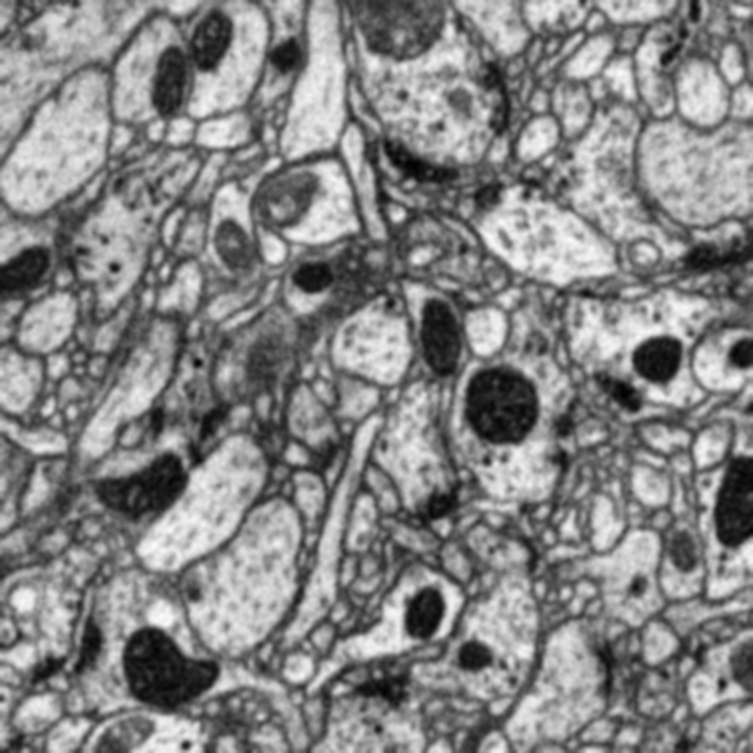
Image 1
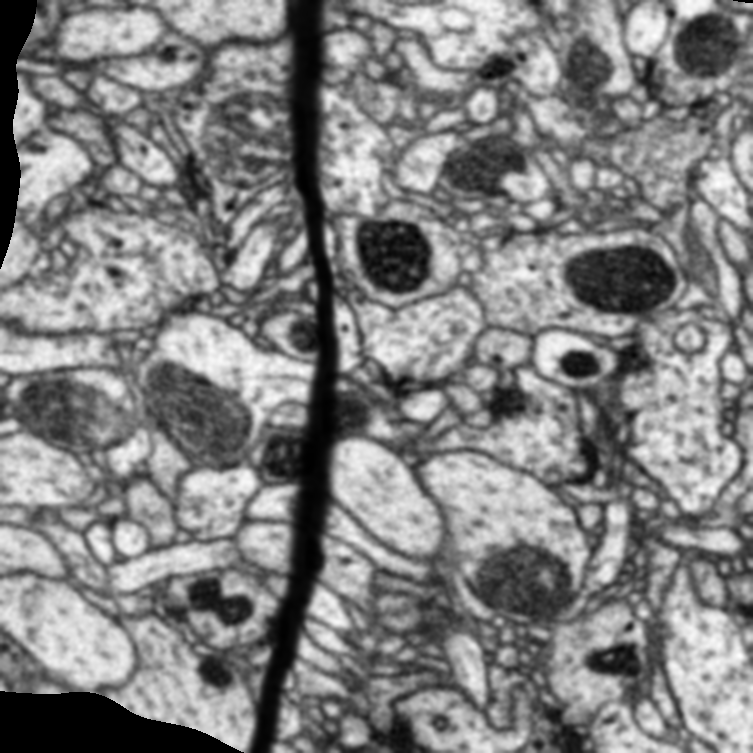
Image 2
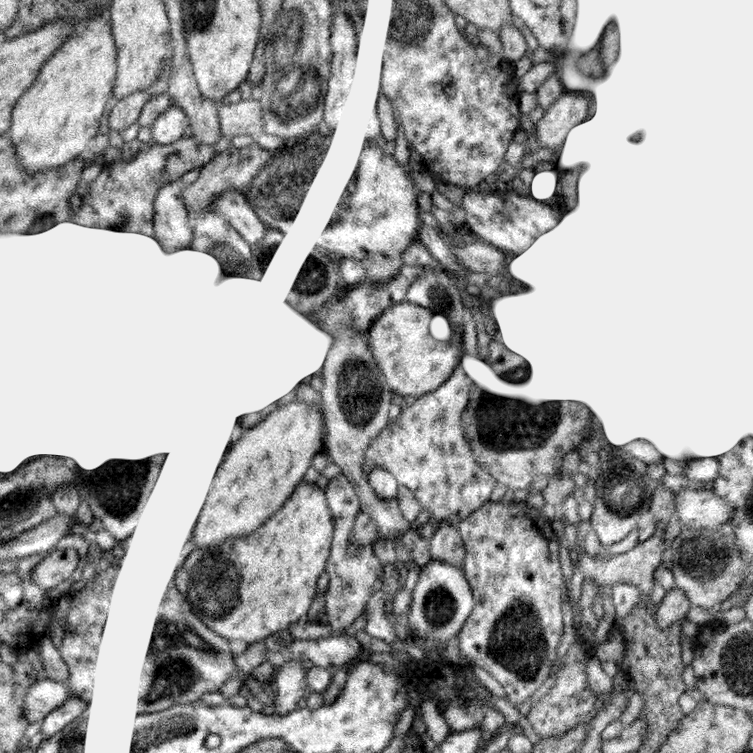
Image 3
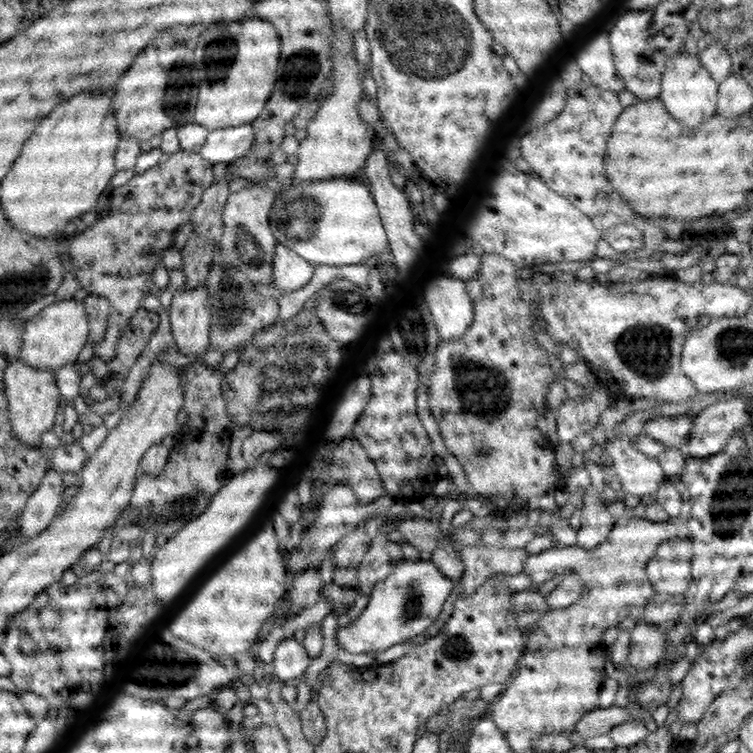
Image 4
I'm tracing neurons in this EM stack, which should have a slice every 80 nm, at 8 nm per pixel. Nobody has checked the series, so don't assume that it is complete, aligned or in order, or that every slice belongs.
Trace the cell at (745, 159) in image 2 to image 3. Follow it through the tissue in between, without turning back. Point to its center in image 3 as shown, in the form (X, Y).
(630, 740)

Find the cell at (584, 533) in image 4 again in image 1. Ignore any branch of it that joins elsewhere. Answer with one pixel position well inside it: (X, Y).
(606, 525)

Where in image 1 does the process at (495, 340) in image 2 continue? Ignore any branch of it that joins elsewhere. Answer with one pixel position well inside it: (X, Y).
(453, 562)

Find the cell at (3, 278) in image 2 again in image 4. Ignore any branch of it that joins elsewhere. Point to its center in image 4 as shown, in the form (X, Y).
(526, 25)

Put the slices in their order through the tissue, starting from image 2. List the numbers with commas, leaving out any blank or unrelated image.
2, 3, 1, 4

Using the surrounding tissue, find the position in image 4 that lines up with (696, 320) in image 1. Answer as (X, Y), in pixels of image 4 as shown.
(682, 309)

